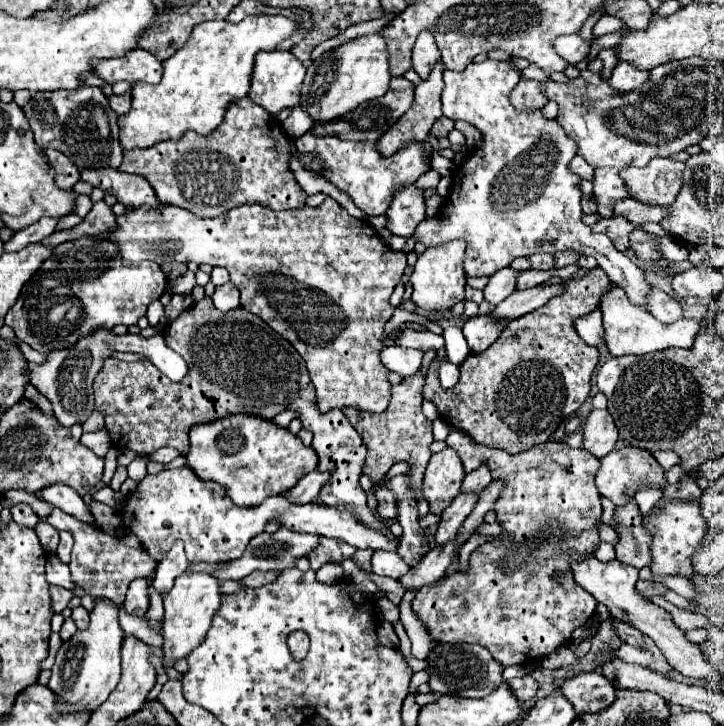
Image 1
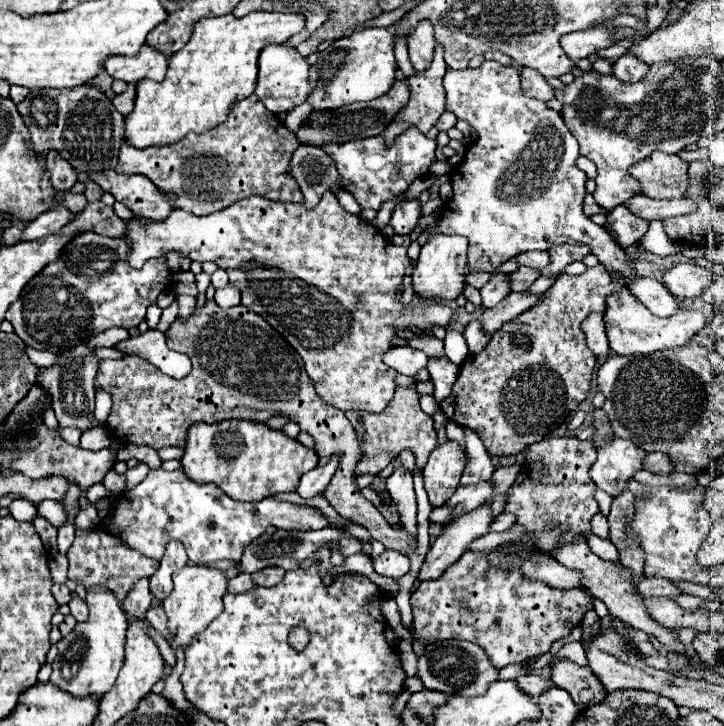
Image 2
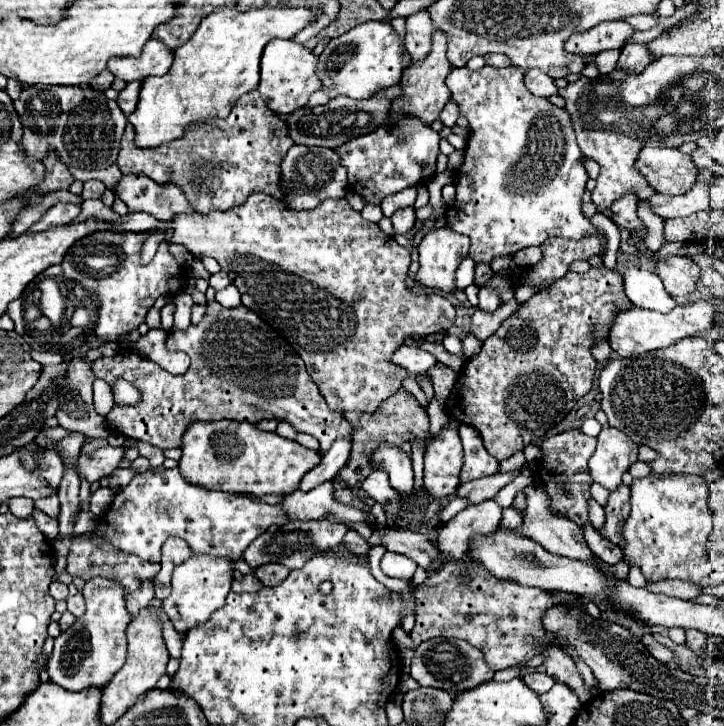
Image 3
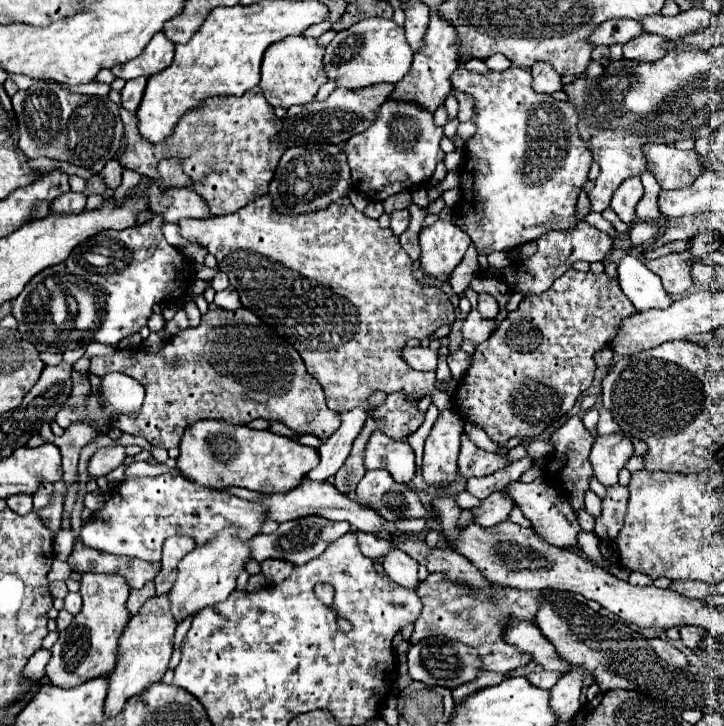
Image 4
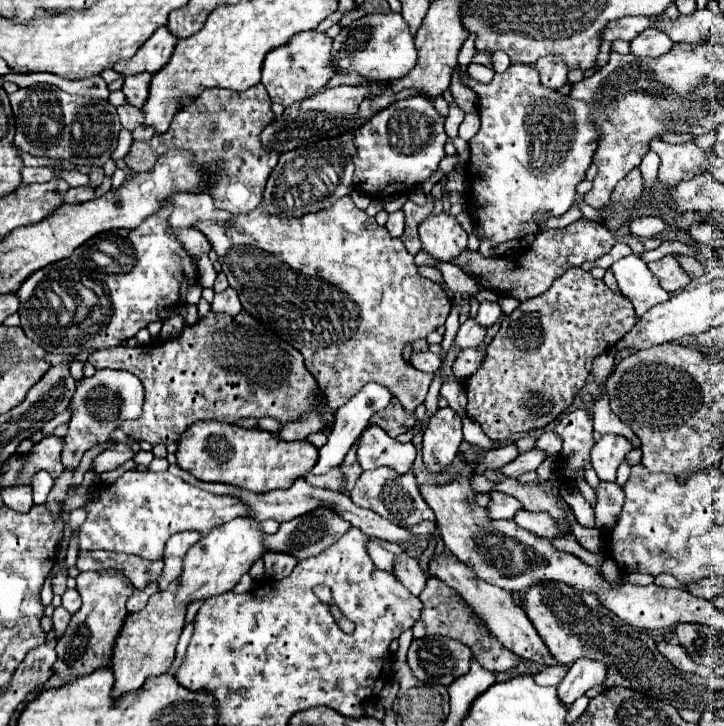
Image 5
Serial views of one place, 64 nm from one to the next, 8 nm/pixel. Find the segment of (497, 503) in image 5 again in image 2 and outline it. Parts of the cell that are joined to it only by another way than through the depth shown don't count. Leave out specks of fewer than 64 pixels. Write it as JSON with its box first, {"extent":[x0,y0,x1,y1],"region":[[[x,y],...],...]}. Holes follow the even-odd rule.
{"extent":[420,504,494,580],"region":[[[482,504],[466,514],[456,516],[452,522],[448,522],[434,544],[430,546],[430,552],[426,554],[426,562],[422,564],[420,578],[432,580],[448,568],[448,564],[454,564],[470,546],[472,540],[484,536],[490,532],[490,526],[494,522],[494,514],[490,504]]]}

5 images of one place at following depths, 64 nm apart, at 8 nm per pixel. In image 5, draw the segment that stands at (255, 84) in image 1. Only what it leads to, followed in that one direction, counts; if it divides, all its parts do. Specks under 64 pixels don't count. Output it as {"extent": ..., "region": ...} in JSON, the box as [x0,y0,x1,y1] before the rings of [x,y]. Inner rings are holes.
{"extent":[262,30,334,106],"region":[[[306,30],[292,36],[292,40],[284,48],[276,48],[266,56],[262,68],[262,84],[266,86],[272,102],[288,106],[296,100],[314,96],[316,88],[324,88],[334,74],[332,38],[326,32]]]}

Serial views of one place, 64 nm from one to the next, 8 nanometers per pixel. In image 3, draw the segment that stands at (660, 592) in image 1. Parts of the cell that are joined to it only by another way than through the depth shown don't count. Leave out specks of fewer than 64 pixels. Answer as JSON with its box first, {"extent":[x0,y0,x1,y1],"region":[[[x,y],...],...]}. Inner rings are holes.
{"extent":[648,580,702,598],"region":[[[662,580],[662,582],[650,582],[648,588],[652,588],[654,592],[664,592],[676,598],[696,598],[702,594],[702,586],[696,586],[692,582],[682,582],[682,580]]]}

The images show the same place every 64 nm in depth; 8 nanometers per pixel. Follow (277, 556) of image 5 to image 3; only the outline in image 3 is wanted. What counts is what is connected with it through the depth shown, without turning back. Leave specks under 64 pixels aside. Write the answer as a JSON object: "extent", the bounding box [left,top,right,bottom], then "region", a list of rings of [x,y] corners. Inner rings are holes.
{"extent":[256,564,290,586],"region":[[[264,564],[260,568],[256,568],[256,576],[260,578],[260,582],[264,586],[276,586],[280,584],[286,576],[290,574],[290,568],[286,568],[284,564]]]}

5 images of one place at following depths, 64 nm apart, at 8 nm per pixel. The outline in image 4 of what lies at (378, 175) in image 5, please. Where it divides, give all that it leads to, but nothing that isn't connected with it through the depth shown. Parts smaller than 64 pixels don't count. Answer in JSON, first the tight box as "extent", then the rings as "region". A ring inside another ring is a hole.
{"extent":[344,100,446,202],"region":[[[394,100],[384,102],[370,128],[352,136],[344,144],[352,170],[354,190],[362,192],[370,200],[384,202],[388,196],[402,192],[404,188],[426,182],[434,174],[436,164],[446,156],[440,150],[442,138],[442,126],[436,126],[434,114],[426,108],[420,108],[420,104]]]}

